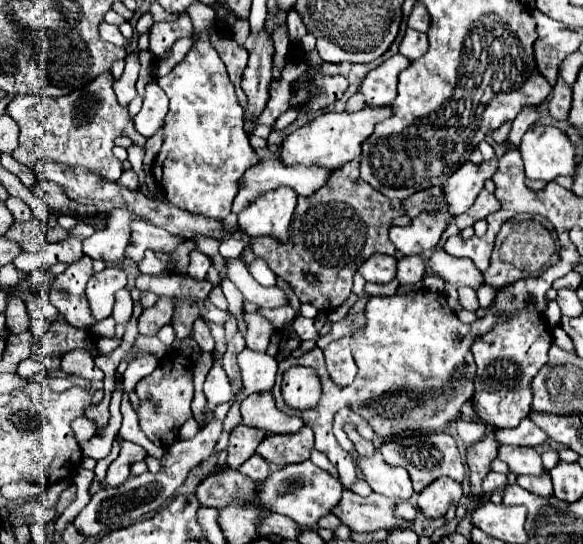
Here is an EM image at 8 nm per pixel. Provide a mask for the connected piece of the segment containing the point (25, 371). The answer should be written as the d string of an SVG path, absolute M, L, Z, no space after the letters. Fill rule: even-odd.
M27 358L27 360L23 360L17 368L19 368L19 374L23 374L23 376L31 378L33 374L37 374L37 372L41 370L41 364L39 364L39 362L35 362L33 358Z

